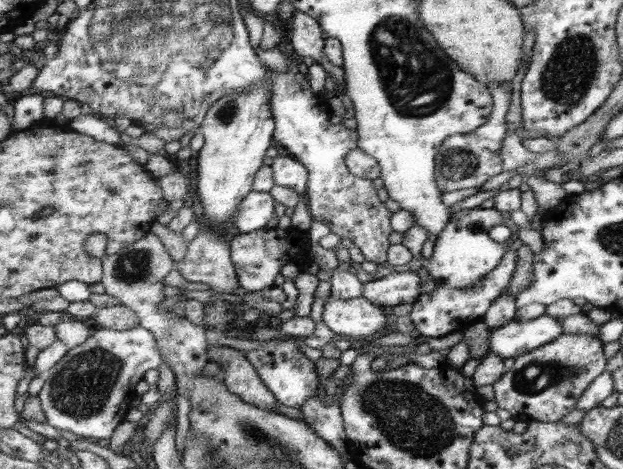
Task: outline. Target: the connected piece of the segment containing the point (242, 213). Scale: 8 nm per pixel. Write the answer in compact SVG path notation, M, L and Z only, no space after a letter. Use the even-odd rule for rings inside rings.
M253 191L247 194L235 217L234 231L247 234L264 229L275 216L275 202L274 196L269 192Z

